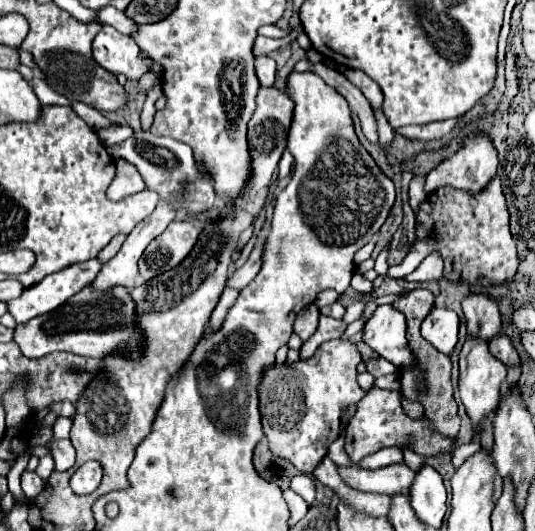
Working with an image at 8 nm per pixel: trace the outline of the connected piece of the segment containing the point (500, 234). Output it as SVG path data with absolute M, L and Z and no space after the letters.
M498 177L480 195L468 195L452 187L446 189L440 187L432 195L428 195L418 207L416 239L408 255L404 257L402 263L390 267L386 277L378 276L374 280L374 290L387 278L400 279L410 275L432 251L440 253L440 257L444 259L442 277L448 283L488 287L488 285L504 285L514 279L518 255L516 243L508 227L508 209Z

